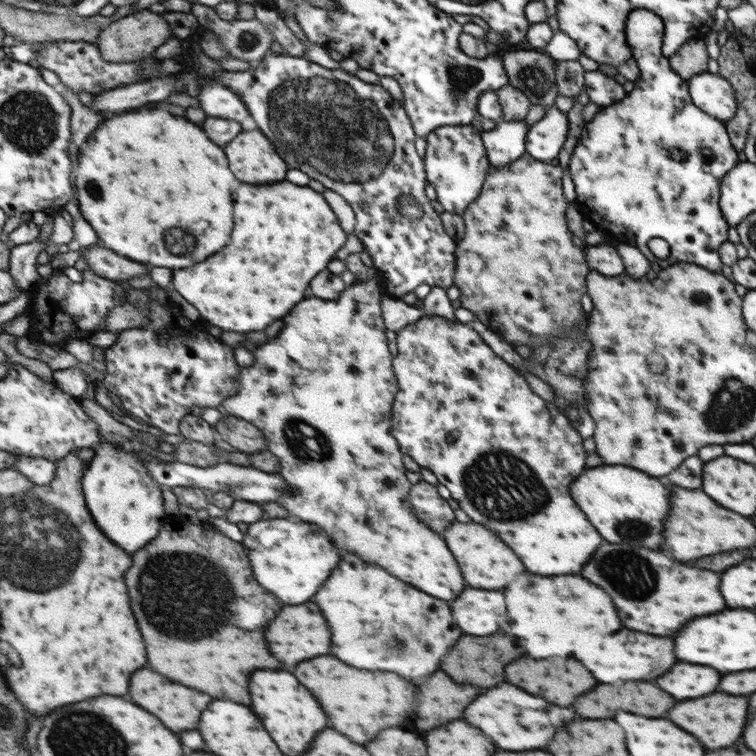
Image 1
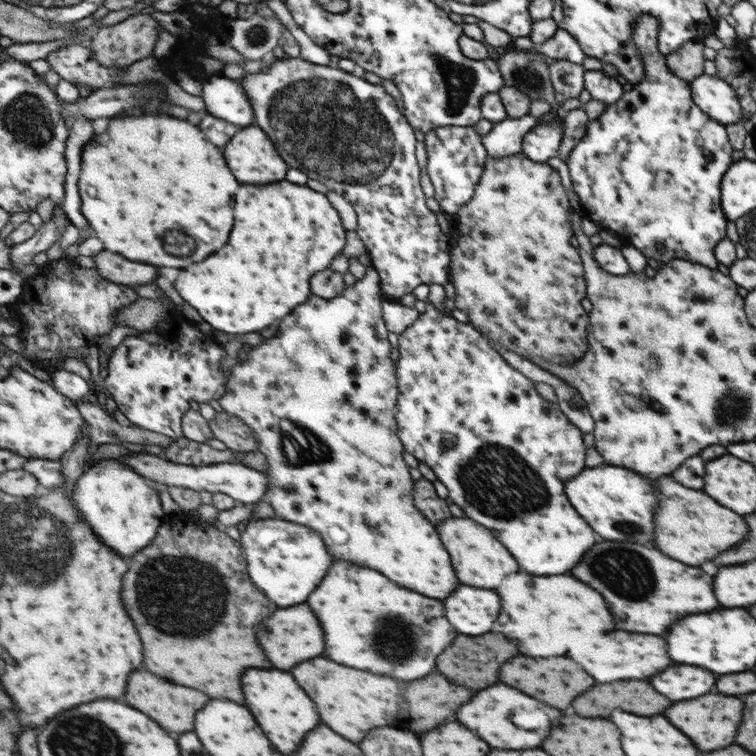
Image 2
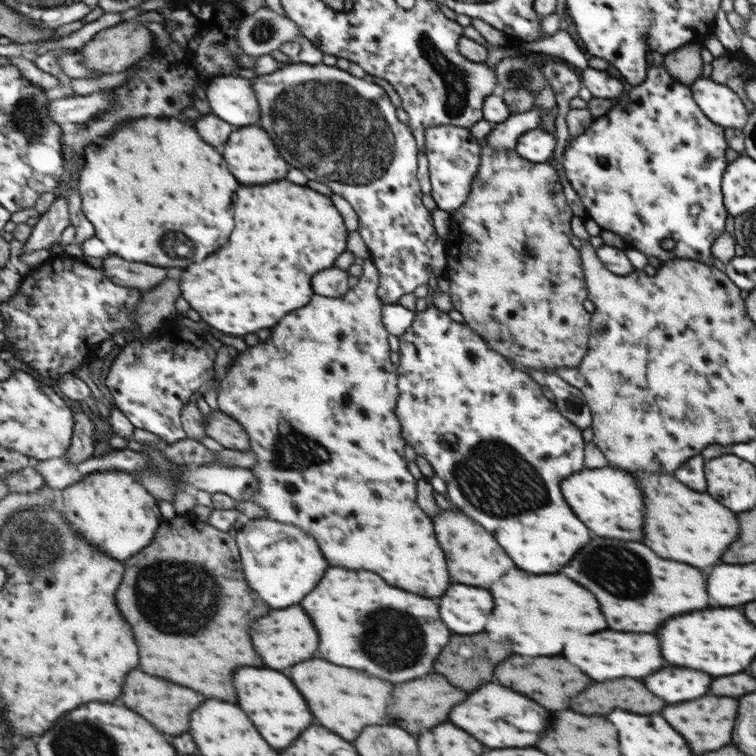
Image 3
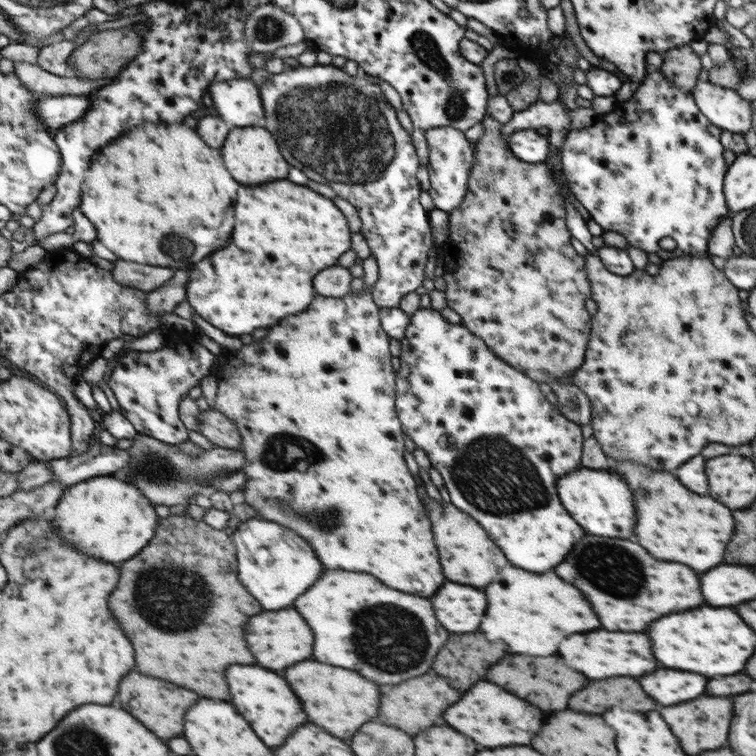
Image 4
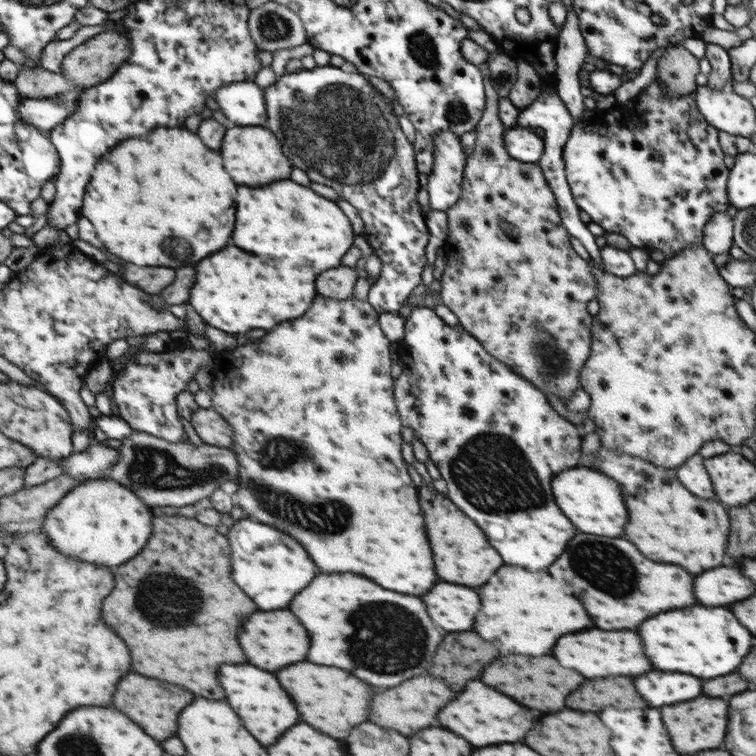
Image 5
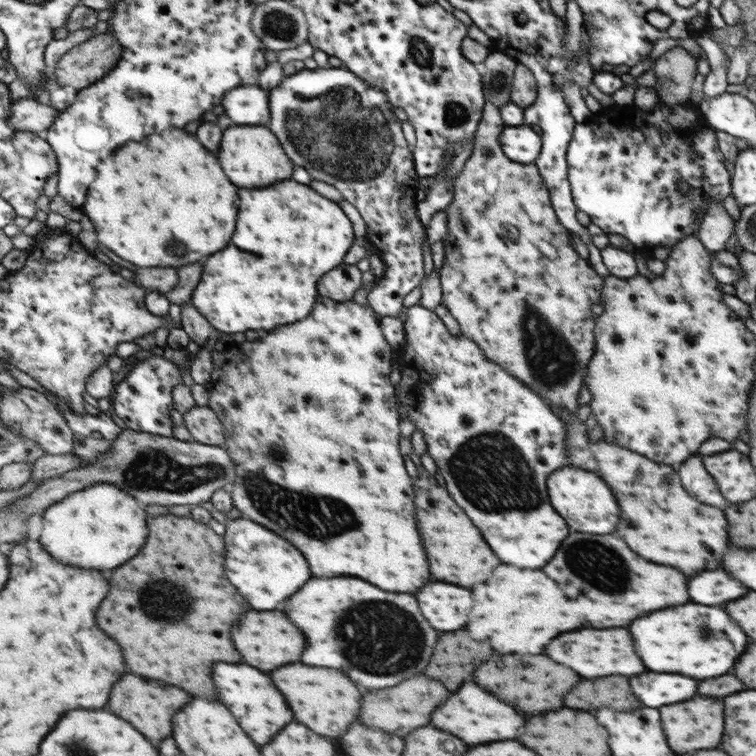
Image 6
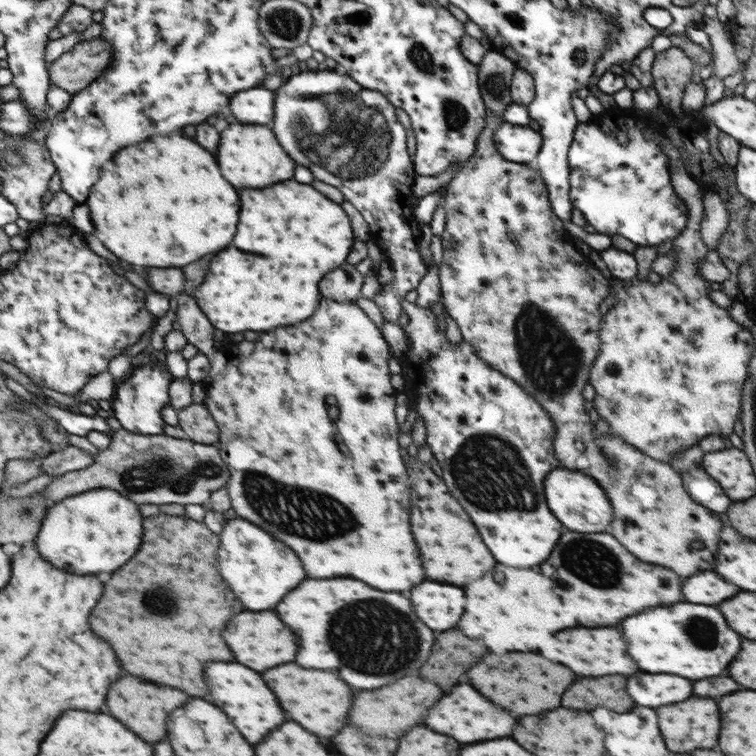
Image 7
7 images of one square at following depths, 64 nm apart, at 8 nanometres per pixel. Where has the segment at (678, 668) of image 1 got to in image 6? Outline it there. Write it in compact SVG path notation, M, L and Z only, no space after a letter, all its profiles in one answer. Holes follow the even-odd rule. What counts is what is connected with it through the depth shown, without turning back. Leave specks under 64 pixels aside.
M643 672L629 678L629 686L633 686L633 694L643 706L665 706L687 700L695 694L695 680L679 676L679 674L653 674Z

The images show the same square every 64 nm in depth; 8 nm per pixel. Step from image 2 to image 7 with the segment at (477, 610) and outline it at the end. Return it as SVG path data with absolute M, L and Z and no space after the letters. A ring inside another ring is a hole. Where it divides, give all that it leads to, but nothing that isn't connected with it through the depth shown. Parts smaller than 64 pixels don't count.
M429 580L409 590L409 602L413 602L413 614L417 614L431 630L453 628L465 604L459 588Z

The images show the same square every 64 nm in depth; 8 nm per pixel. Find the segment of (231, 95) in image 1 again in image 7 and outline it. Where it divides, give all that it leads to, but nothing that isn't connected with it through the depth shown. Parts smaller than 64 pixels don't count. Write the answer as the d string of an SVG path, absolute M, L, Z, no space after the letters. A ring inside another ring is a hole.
M253 88L237 94L231 112L237 116L237 122L245 124L267 124L273 118L273 92L265 88Z

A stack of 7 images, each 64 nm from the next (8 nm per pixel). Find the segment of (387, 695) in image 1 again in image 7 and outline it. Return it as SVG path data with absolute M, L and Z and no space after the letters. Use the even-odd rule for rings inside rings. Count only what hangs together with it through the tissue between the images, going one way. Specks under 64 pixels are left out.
M289 662L285 666L265 670L261 678L265 678L265 686L273 690L277 702L281 702L281 710L285 710L287 720L301 722L305 730L321 736L333 736L343 726L343 720L349 710L347 702L351 702L351 692L347 684L337 678L337 674L321 670L303 670L297 664Z

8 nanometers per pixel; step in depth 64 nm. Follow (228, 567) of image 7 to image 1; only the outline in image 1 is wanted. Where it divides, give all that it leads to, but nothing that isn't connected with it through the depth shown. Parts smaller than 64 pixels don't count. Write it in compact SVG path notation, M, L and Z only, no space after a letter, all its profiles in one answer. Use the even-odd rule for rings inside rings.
M261 518L249 523L240 543L249 552L257 584L281 604L307 602L339 560L335 546L325 538L321 528L291 518Z

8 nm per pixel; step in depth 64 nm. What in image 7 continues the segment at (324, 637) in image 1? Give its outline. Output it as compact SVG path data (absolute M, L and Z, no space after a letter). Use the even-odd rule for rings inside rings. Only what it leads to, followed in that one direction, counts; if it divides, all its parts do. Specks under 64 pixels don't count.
M269 610L263 612L239 612L225 628L225 642L235 654L235 660L251 670L263 672L265 668L291 662L295 654L295 636L277 620Z

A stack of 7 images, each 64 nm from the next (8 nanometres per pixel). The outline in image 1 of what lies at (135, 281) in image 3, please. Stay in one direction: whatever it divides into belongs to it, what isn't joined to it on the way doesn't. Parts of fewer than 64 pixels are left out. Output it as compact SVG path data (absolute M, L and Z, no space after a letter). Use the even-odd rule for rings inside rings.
M95 246L86 248L81 258L98 275L113 279L115 282L127 281L131 278L139 278L139 276L149 276L149 268L145 264L139 264L139 262L133 262L125 256L119 256L109 248L107 250L95 248Z

